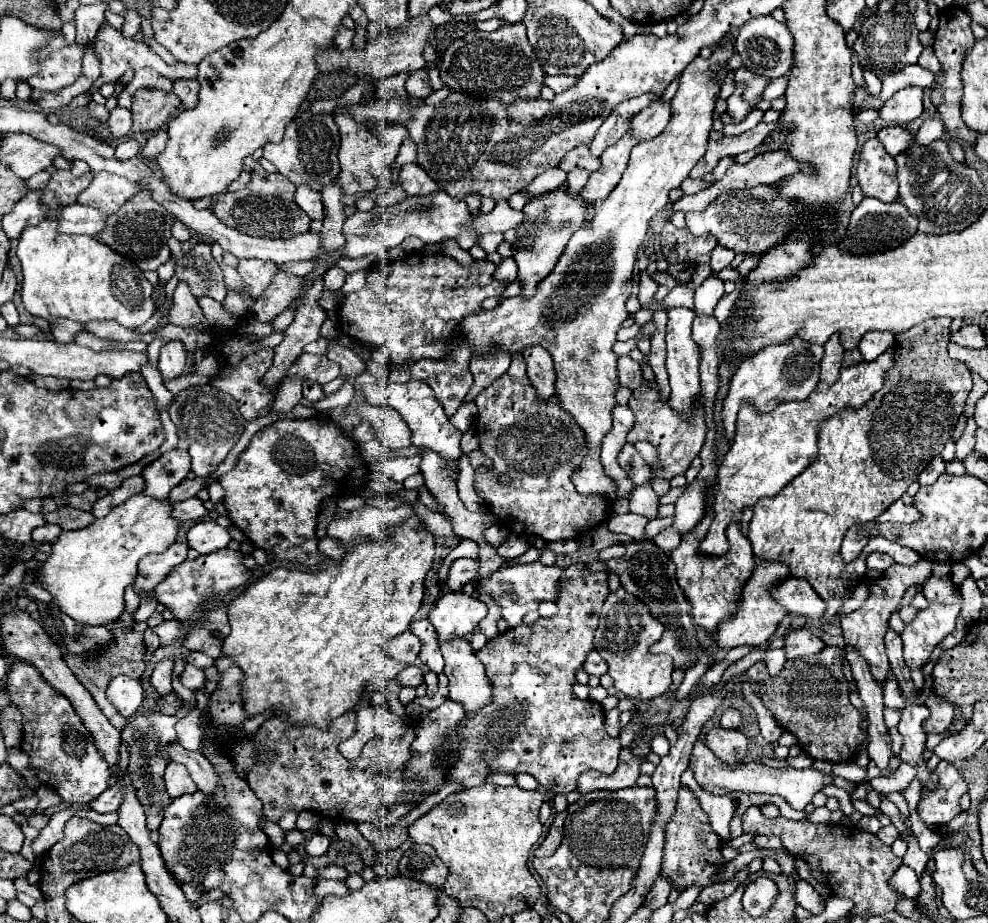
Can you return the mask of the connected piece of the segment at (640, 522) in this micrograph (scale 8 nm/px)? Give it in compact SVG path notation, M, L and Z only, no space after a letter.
M616 514L607 523L607 528L614 533L625 533L634 540L646 540L644 529L649 520L644 516L633 514Z

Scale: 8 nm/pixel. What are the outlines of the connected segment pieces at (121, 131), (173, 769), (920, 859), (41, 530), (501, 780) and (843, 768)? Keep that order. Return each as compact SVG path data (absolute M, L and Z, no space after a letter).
M117 106L117 108L111 110L111 116L109 116L109 122L107 122L107 124L109 124L111 134L113 134L115 138L123 138L123 136L127 136L129 130L131 130L131 112L129 112L127 108Z
M169 762L165 768L165 786L171 798L179 798L183 794L197 792L197 786L193 784L187 768L177 762Z
M915 836L905 838L905 842L909 844L909 848L907 848L907 854L903 856L903 864L909 866L909 868L913 868L917 872L917 876L921 876L923 870L925 870L925 866L927 866L927 862L929 862L929 856L925 852L921 852Z
M43 524L43 526L33 530L33 542L37 542L37 544L51 544L51 542L57 540L59 534L61 534L61 528L57 524Z
M493 772L488 776L487 782L494 783L500 786L513 786L516 785L516 778L511 774Z
M839 762L839 764L833 764L833 774L835 776L841 776L845 780L857 782L857 784L867 778L867 770L865 768L859 768L855 762Z

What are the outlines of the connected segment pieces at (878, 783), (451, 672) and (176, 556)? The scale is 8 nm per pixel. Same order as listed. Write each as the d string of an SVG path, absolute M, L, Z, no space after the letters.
M902 762L889 778L880 776L868 781L868 785L885 794L890 792L901 792L915 778L916 773L917 766L903 764Z
M463 638L441 644L445 658L445 676L449 678L449 698L459 702L465 712L479 712L493 698L491 682L483 664L471 652L471 644Z
M173 544L169 546L165 552L161 554L149 554L149 556L143 556L139 560L139 574L137 574L137 580L133 584L135 592L141 596L143 592L153 594L155 586L177 566L181 564L185 558L187 558L187 550L189 546L187 544Z

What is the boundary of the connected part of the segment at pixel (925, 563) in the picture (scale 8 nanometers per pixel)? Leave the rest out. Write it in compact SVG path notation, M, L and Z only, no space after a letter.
M921 559L917 564L904 566L900 564L893 564L885 572L887 576L873 580L871 584L871 594L865 600L863 608L847 614L841 618L841 630L843 630L843 638L845 638L845 648L849 650L857 650L865 662L871 668L873 678L883 686L887 676L889 676L889 662L887 662L887 654L885 654L885 632L887 632L887 622L891 618L891 614L895 610L899 610L901 606L901 598L905 594L905 590L912 585L922 586L923 582L931 575L931 561Z

